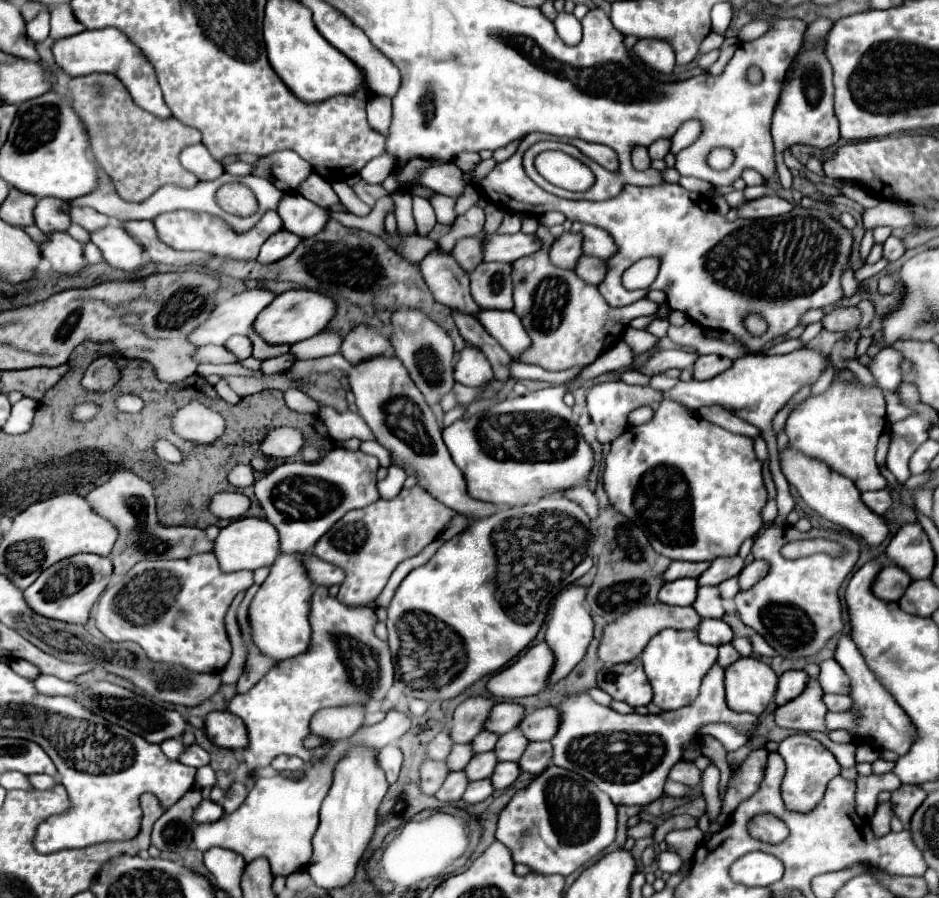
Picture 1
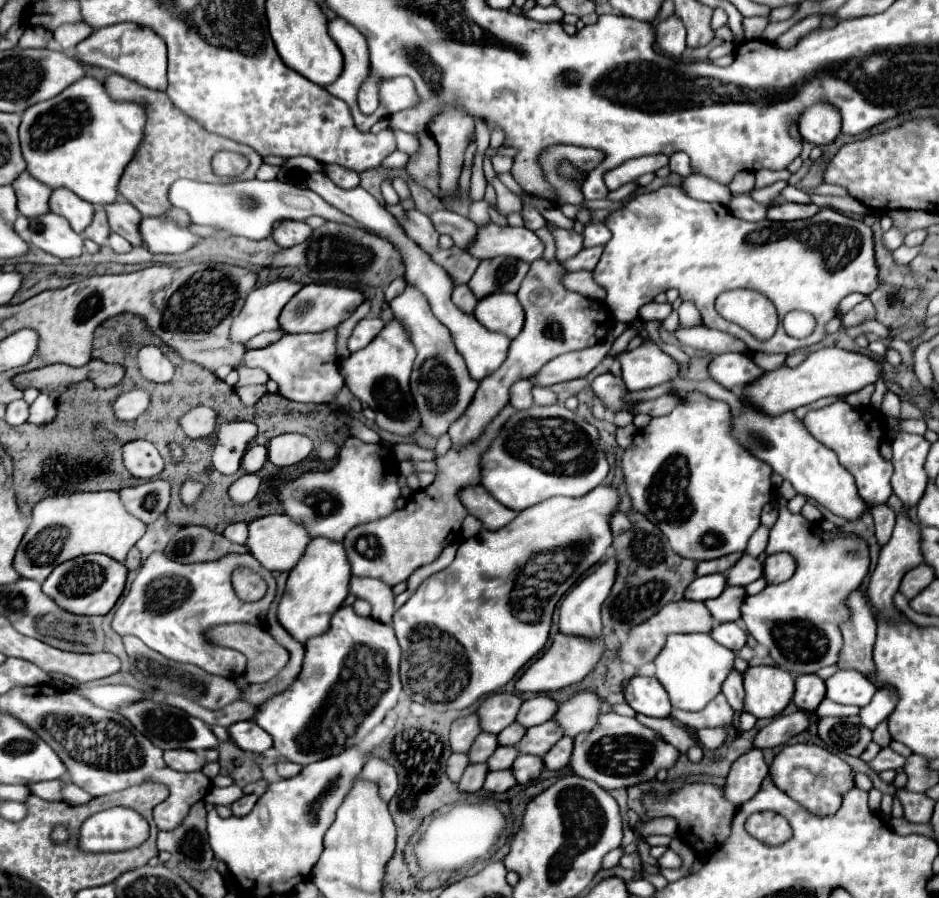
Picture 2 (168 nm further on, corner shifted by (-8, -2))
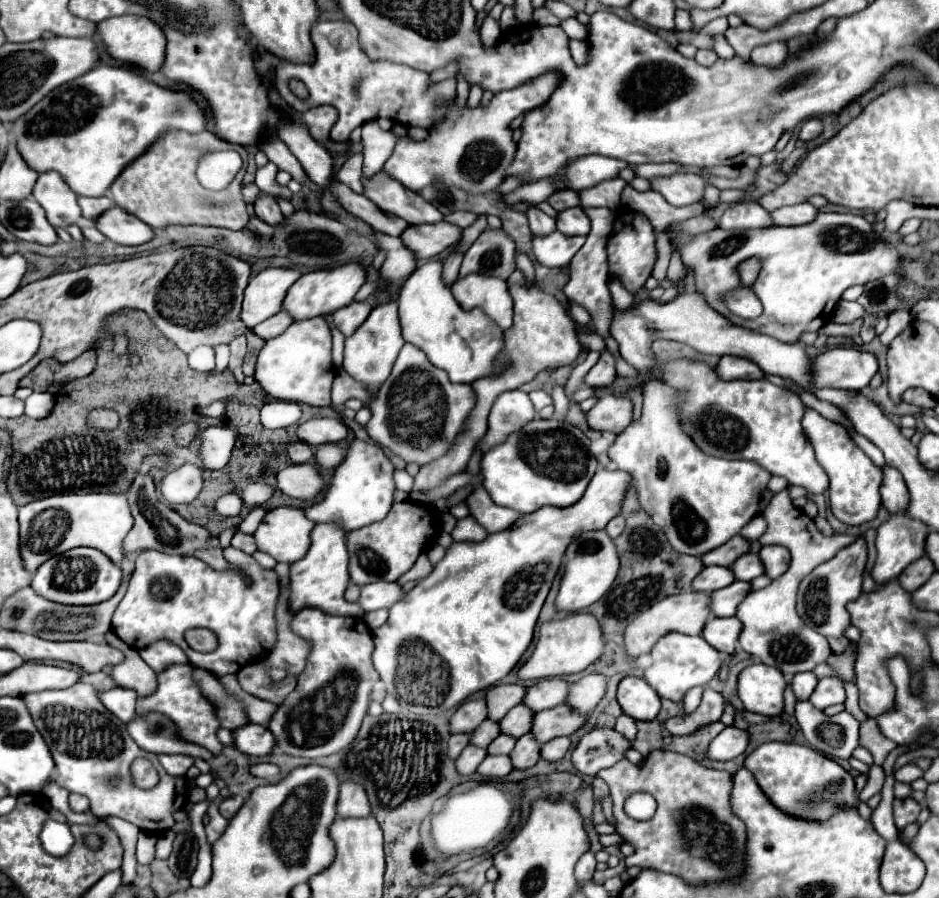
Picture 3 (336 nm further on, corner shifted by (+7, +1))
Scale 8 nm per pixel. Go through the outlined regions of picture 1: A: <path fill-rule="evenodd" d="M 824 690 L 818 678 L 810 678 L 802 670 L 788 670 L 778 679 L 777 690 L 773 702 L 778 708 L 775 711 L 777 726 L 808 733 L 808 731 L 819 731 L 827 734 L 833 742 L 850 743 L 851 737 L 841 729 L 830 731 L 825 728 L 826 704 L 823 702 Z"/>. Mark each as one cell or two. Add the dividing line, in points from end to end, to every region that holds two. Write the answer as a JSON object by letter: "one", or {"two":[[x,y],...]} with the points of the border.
{"A":{"two":[[809,677],[797,695],[778,707]]}}

